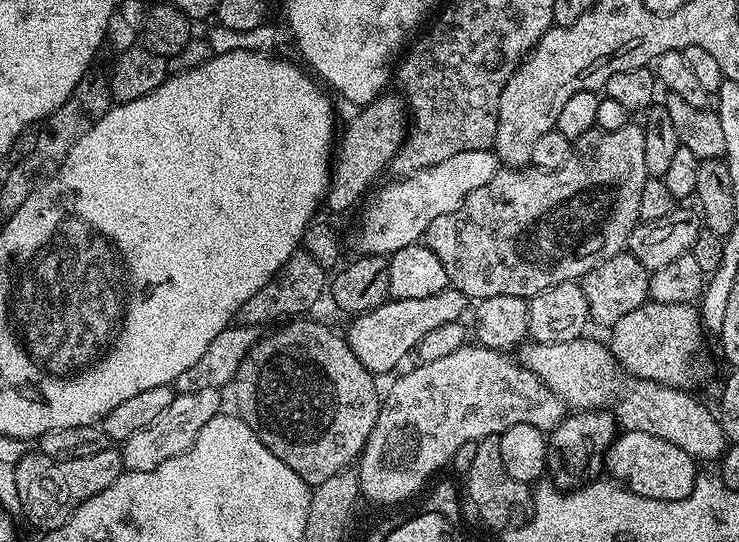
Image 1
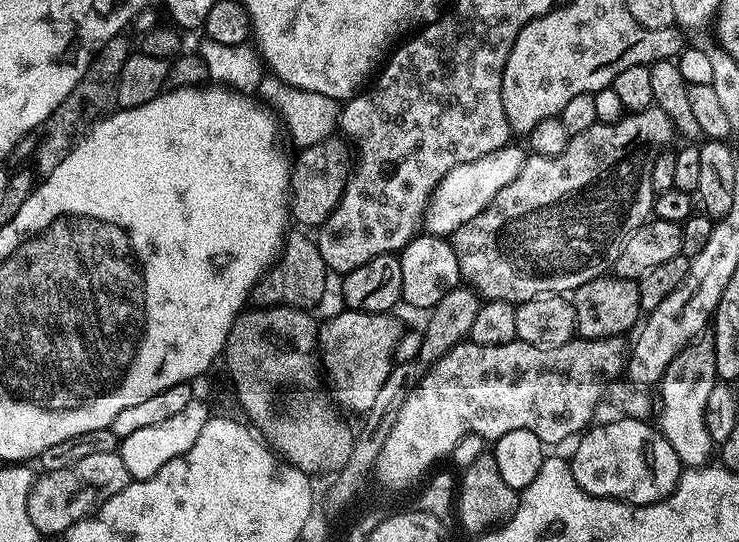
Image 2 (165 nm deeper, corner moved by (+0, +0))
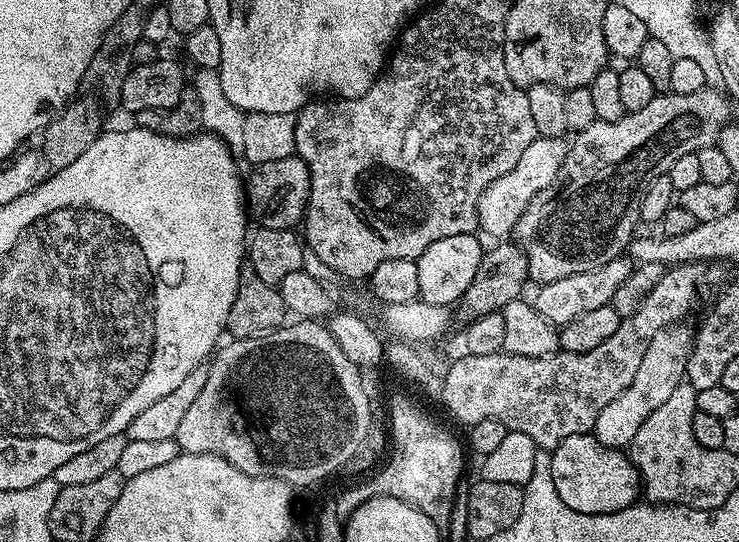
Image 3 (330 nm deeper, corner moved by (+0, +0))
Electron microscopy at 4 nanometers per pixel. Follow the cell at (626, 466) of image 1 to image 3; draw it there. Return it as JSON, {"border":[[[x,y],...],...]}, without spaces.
{"border":[[[574,434],[566,438],[557,448],[551,449],[550,478],[554,478],[554,490],[558,490],[558,498],[570,506],[570,510],[578,510],[582,514],[610,514],[623,508],[630,508],[637,503],[642,492],[640,476],[632,465],[631,459],[619,448],[607,448],[597,442],[595,435]]]}

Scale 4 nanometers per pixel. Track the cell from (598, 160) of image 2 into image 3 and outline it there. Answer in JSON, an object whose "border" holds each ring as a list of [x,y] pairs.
{"border":[[[716,90],[694,94],[669,91],[655,96],[642,110],[625,114],[618,122],[596,119],[586,130],[575,133],[573,140],[576,141],[568,144],[568,153],[556,181],[535,196],[514,229],[515,239],[528,256],[529,281],[537,285],[549,284],[569,274],[582,274],[606,266],[606,262],[621,255],[637,235],[636,224],[641,223],[640,203],[650,177],[668,169],[674,158],[682,158],[682,154],[696,152],[719,141],[720,96]]]}

